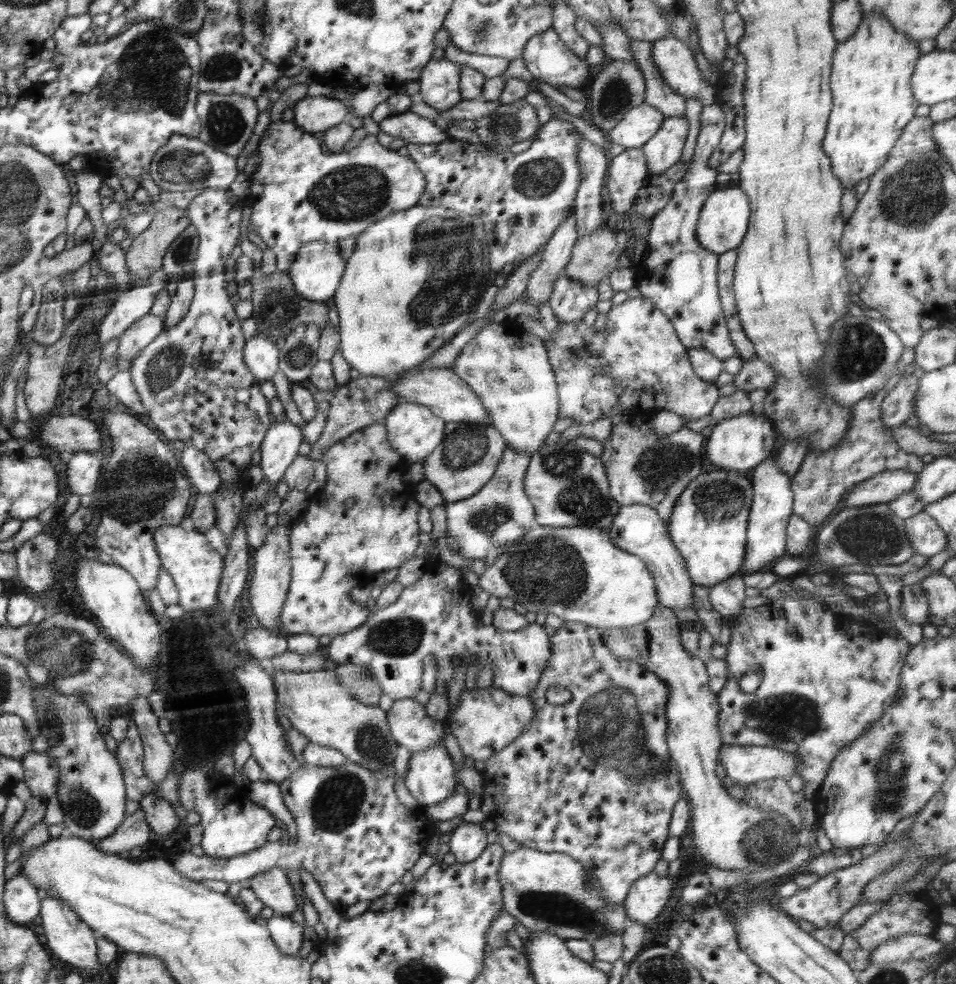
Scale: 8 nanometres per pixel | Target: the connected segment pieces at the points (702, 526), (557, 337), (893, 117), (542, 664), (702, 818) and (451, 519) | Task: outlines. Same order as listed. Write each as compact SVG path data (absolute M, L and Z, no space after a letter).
M728 469L700 474L680 494L670 516L668 534L684 559L694 584L712 587L739 574L746 554L752 498L748 474Z
M637 295L635 298L628 298L623 303L613 305L610 312L607 314L607 323L605 329L596 330L594 327L590 328L584 324L584 320L580 322L558 322L559 327L557 331L551 332L551 340L544 342L546 345L546 352L552 365L552 370L556 373L557 388L559 397L559 419L570 419L575 422L573 426L587 425L598 420L602 415L610 415L614 417L620 411L631 414L631 416L641 415L643 418L650 418L656 413L666 410L680 416L682 420L697 421L705 416L711 415L712 409L720 398L719 389L714 382L702 380L694 374L690 358L688 358L688 349L682 344L682 341L676 336L673 324L670 319L652 302L642 295Z
M880 13L863 16L854 35L837 44L830 75L832 111L822 140L822 149L830 157L832 173L842 181L844 191L850 187L856 188L863 178L870 178L882 167L894 143L900 138L902 129L915 117L914 111L919 104L912 94L910 80L921 56L918 41L906 33L898 32Z
M448 566L446 570L434 572L424 572L422 577L409 586L405 586L400 596L392 604L382 609L376 609L374 615L367 619L364 626L355 628L350 632L332 637L329 642L327 656L330 661L337 665L355 664L364 666L374 674L380 683L383 694L390 696L394 703L387 711L386 720L390 727L391 735L399 745L406 746L412 752L426 750L430 746L444 744L445 721L432 719L426 714L426 705L414 699L421 686L421 676L423 674L422 659L428 654L434 654L438 673L436 674L436 690L434 693L448 692L449 685L454 677L453 660L465 660L468 667L472 662L479 660L484 668L492 665L494 687L504 689L510 695L529 695L537 686L540 677L546 669L550 658L550 630L545 626L535 623L528 623L526 628L517 631L507 631L494 628L494 625L484 625L481 616L474 612L471 605L473 592L470 586L466 586L460 569Z
M658 603L650 620L644 624L622 629L607 629L602 632L606 647L623 659L636 662L644 666L650 673L658 675L664 683L668 683L670 694L666 702L666 717L668 730L666 742L668 752L677 764L680 782L691 805L692 835L697 857L706 865L732 872L744 872L754 876L758 872L774 869L780 862L788 860L794 852L799 850L797 844L796 827L788 821L786 816L765 807L759 807L753 799L742 801L728 793L722 785L722 780L716 775L718 754L726 743L718 731L718 697L708 687L707 666L702 655L686 652L680 642L679 621L674 609Z
M507 446L496 473L478 492L467 499L445 505L447 535L458 542L458 552L464 560L482 560L487 569L498 560L498 554L502 554L506 546L514 546L514 542L538 526L534 505L524 493L522 483L530 460L530 456Z

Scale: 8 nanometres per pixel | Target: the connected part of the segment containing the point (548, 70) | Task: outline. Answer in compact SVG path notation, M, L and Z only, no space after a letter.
M544 30L540 34L534 34L526 44L524 53L522 54L526 68L535 76L550 84L550 86L566 86L572 90L581 89L591 77L594 76L596 70L582 58L579 58L570 48L560 40L556 30Z

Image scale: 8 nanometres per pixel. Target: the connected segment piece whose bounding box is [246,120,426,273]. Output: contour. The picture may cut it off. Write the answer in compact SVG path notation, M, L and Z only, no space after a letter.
M282 120L270 122L259 141L257 148L250 154L250 156L252 155L257 155L257 161L259 161L258 167L249 175L250 194L246 200L250 210L252 210L252 230L262 238L264 244L267 244L276 253L277 270L285 273L288 273L290 266L294 264L294 258L296 258L300 246L304 246L305 244L308 244L308 242L317 240L338 243L340 240L350 236L357 237L359 234L362 234L366 228L370 228L370 226L376 224L376 222L381 221L382 218L386 218L392 213L406 210L406 208L418 204L420 197L424 194L424 188L426 187L424 173L418 168L418 165L416 165L416 161L414 161L413 158L401 156L398 151L382 146L382 144L378 142L376 135L372 134L368 134L365 138L362 138L360 144L351 150L348 150L348 152L338 151L332 153L327 152L324 149L323 144L318 141L318 138L314 137L313 133L304 131L304 129L298 127L294 121Z

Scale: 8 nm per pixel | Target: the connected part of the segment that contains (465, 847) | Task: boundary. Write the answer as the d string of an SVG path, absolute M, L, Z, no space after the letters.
M461 822L447 842L449 852L455 855L456 863L470 862L484 851L488 841L487 833L480 823Z

